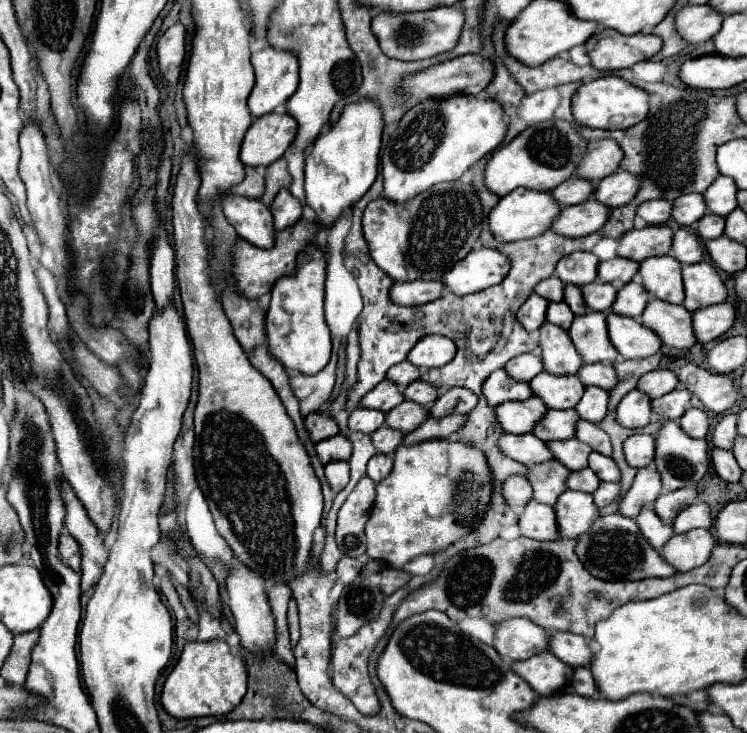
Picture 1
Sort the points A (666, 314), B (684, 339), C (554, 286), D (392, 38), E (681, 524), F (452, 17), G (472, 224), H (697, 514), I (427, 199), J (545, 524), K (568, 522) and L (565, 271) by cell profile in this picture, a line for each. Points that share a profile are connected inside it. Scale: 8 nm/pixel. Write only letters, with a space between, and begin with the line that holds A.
A B
C
D F
E H
G I
J
K
L

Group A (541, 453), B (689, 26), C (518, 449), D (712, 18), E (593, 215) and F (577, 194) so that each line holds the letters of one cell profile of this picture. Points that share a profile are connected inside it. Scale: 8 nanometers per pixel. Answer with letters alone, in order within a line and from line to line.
A C
B D
E
F

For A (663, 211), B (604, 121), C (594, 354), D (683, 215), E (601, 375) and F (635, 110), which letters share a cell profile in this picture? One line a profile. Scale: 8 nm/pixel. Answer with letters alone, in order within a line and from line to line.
A
B F
C
D
E

